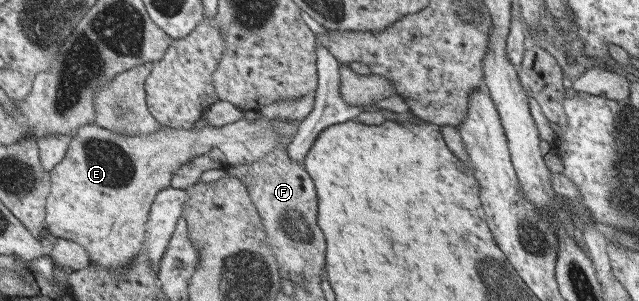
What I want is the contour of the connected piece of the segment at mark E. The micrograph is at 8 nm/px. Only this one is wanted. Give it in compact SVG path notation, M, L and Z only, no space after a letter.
M259 117L256 120L242 118L221 127L162 127L149 135L124 136L98 126L95 122L84 125L69 143L69 152L64 160L50 172L52 192L47 201L49 230L57 238L77 242L79 246L83 246L89 252L93 265L101 265L112 271L117 267L126 267L144 249L146 221L156 194L171 185L172 175L181 165L212 148L217 148L224 154L229 167L255 162L272 152L279 143L287 146L295 135L297 126L299 122L277 122Z

